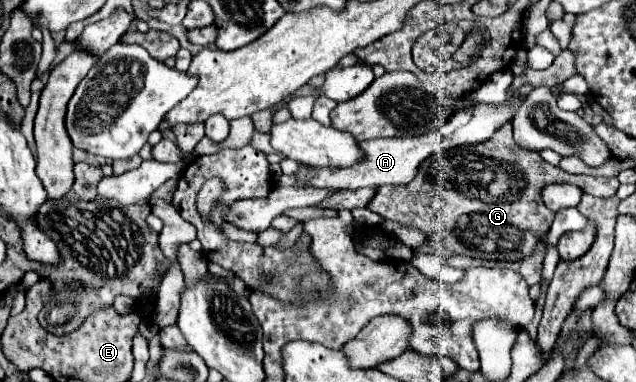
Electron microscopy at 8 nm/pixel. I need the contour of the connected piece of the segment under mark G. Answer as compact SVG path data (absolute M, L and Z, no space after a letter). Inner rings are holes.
M506 125L498 129L486 143L454 147L450 151L432 155L422 163L416 179L410 181L408 187L378 187L378 193L370 201L368 209L404 227L420 229L428 241L438 243L454 253L492 261L516 261L534 251L534 245L554 221L555 213L540 200L542 187L550 183L574 184L584 193L602 198L616 195L620 185L616 177L574 175L546 163L540 153L518 147L512 139L512 125ZM414 191L430 193L442 201L440 209L426 211L426 207L420 207L416 221Z

